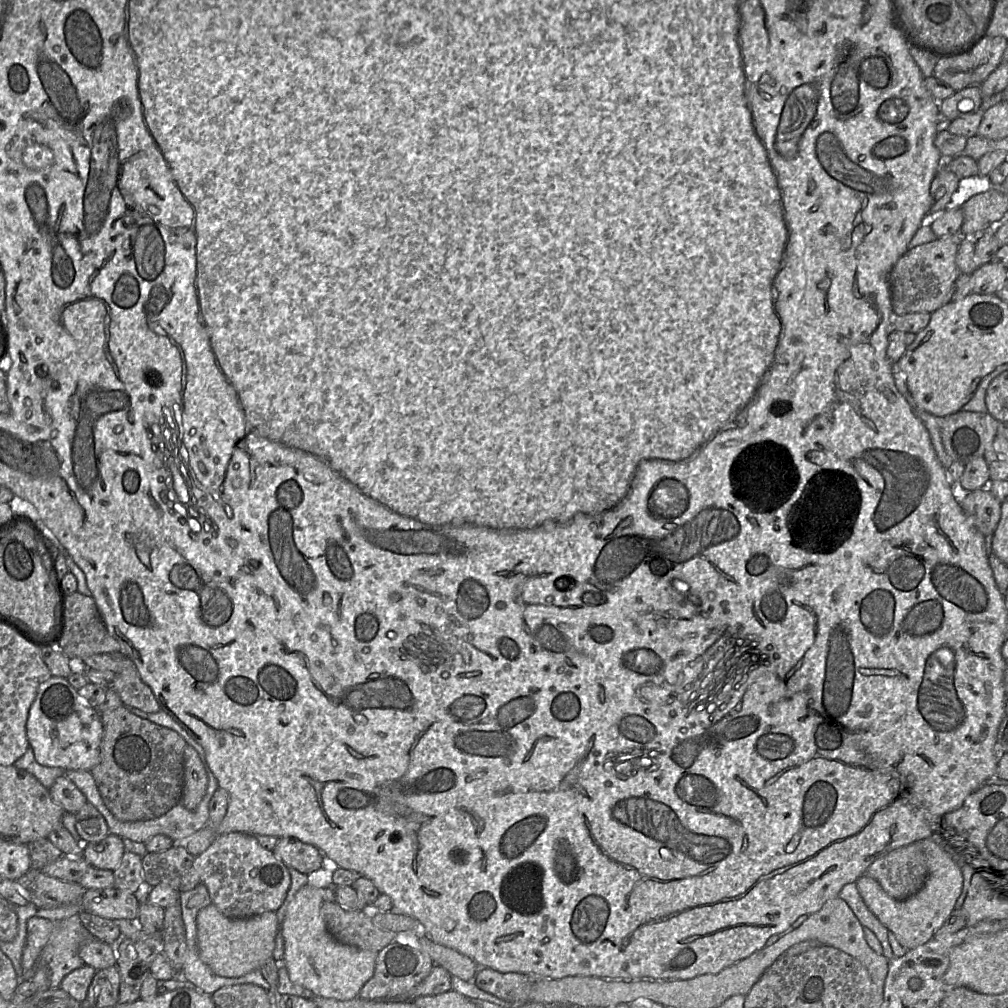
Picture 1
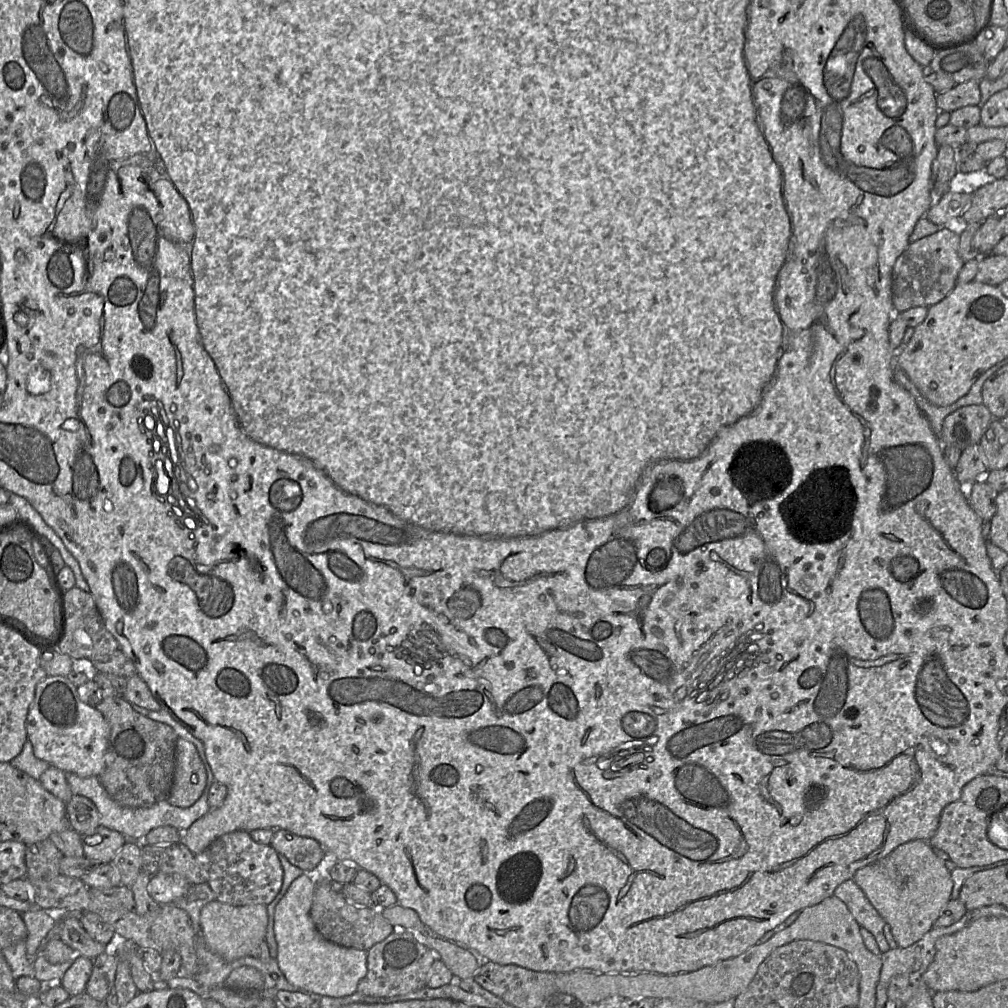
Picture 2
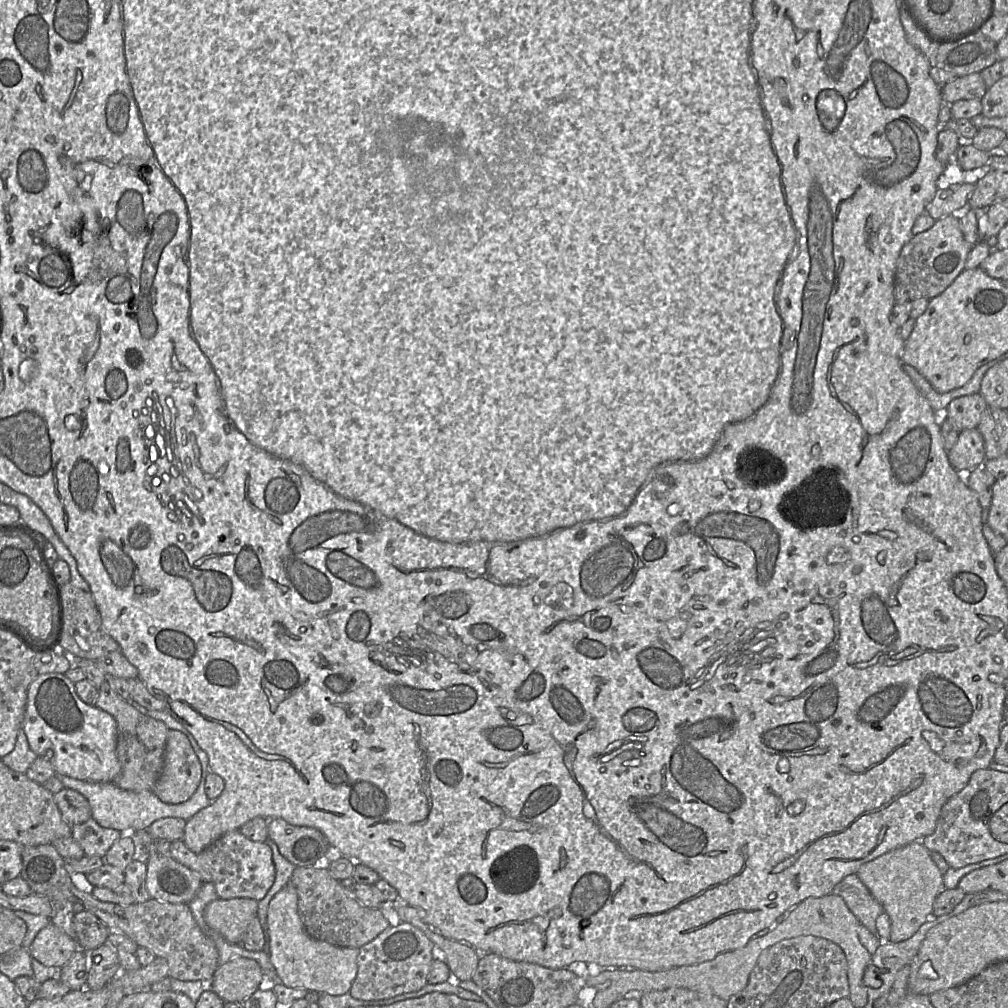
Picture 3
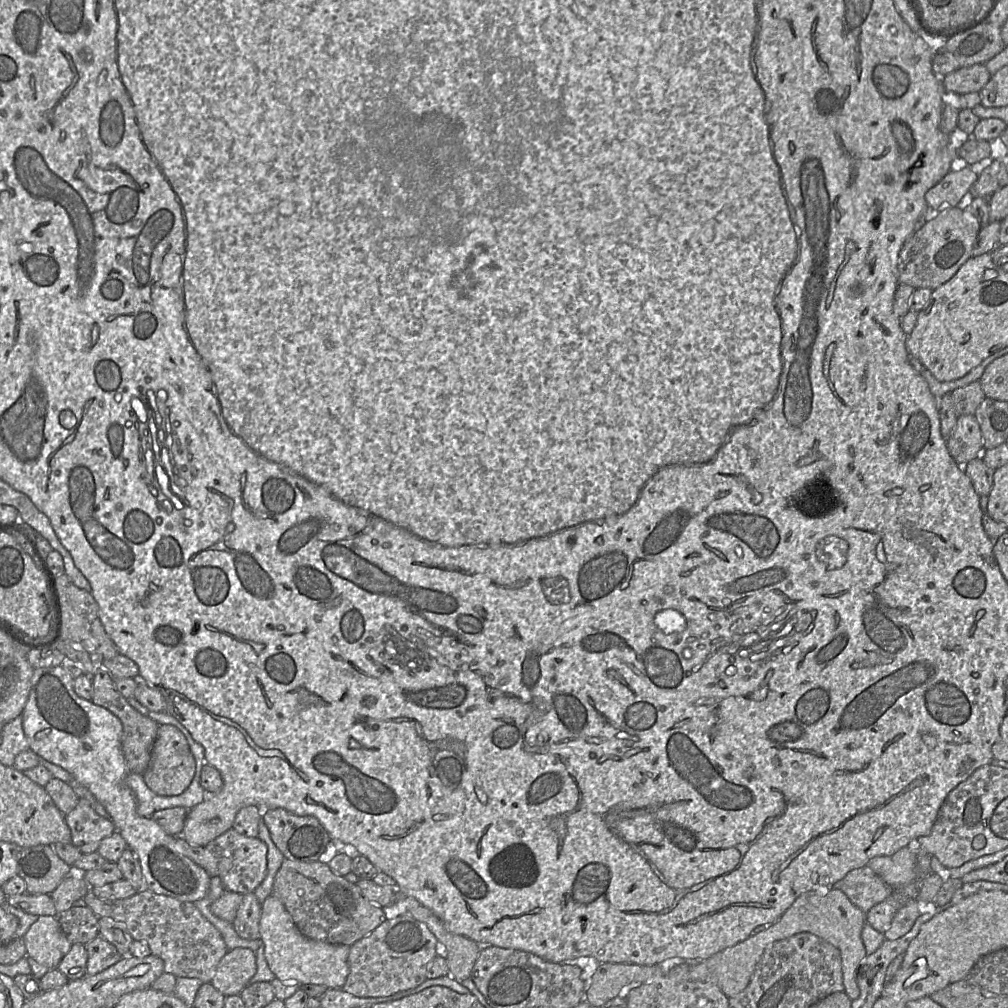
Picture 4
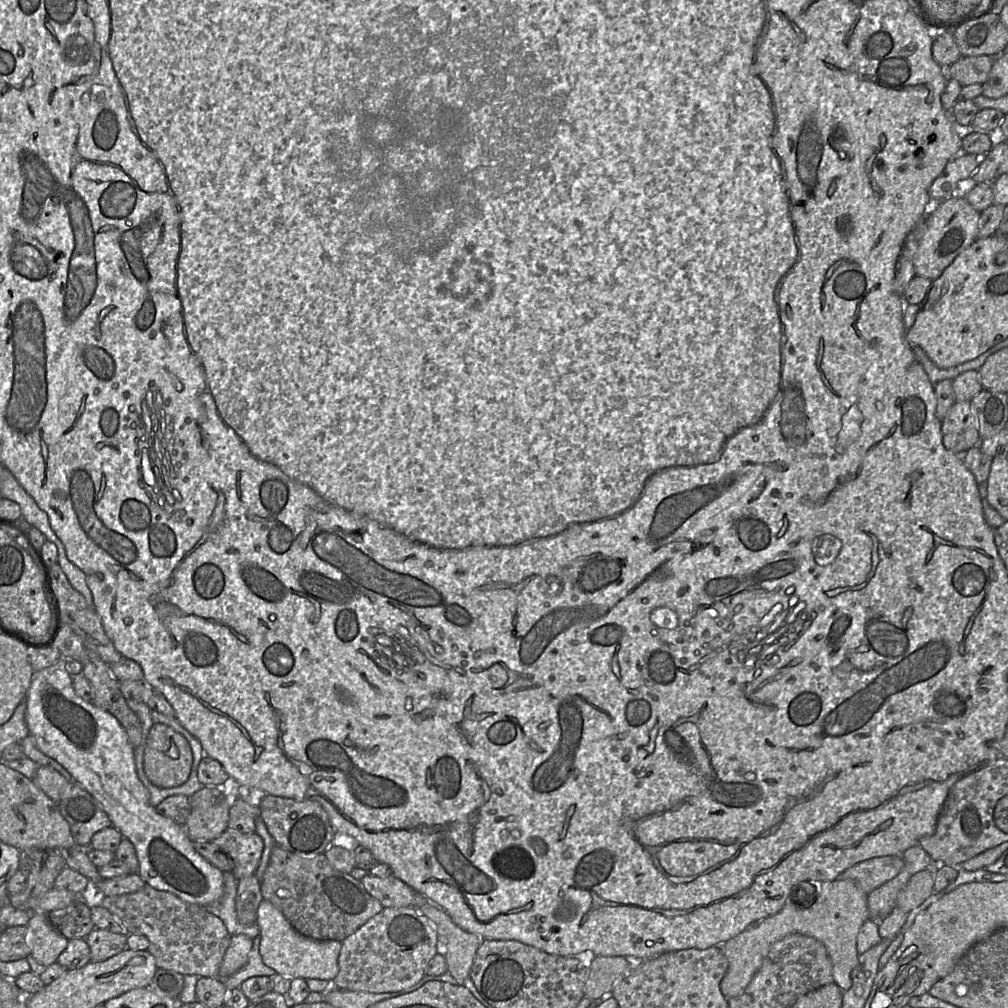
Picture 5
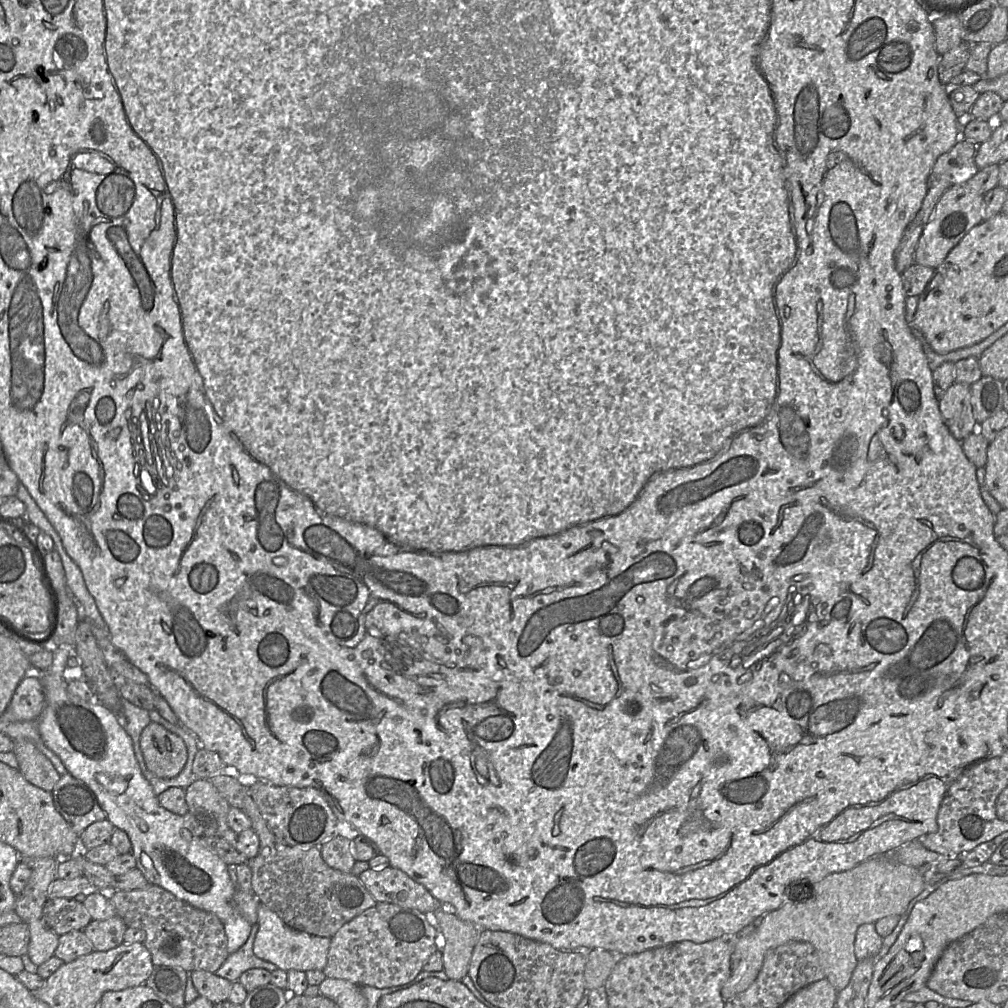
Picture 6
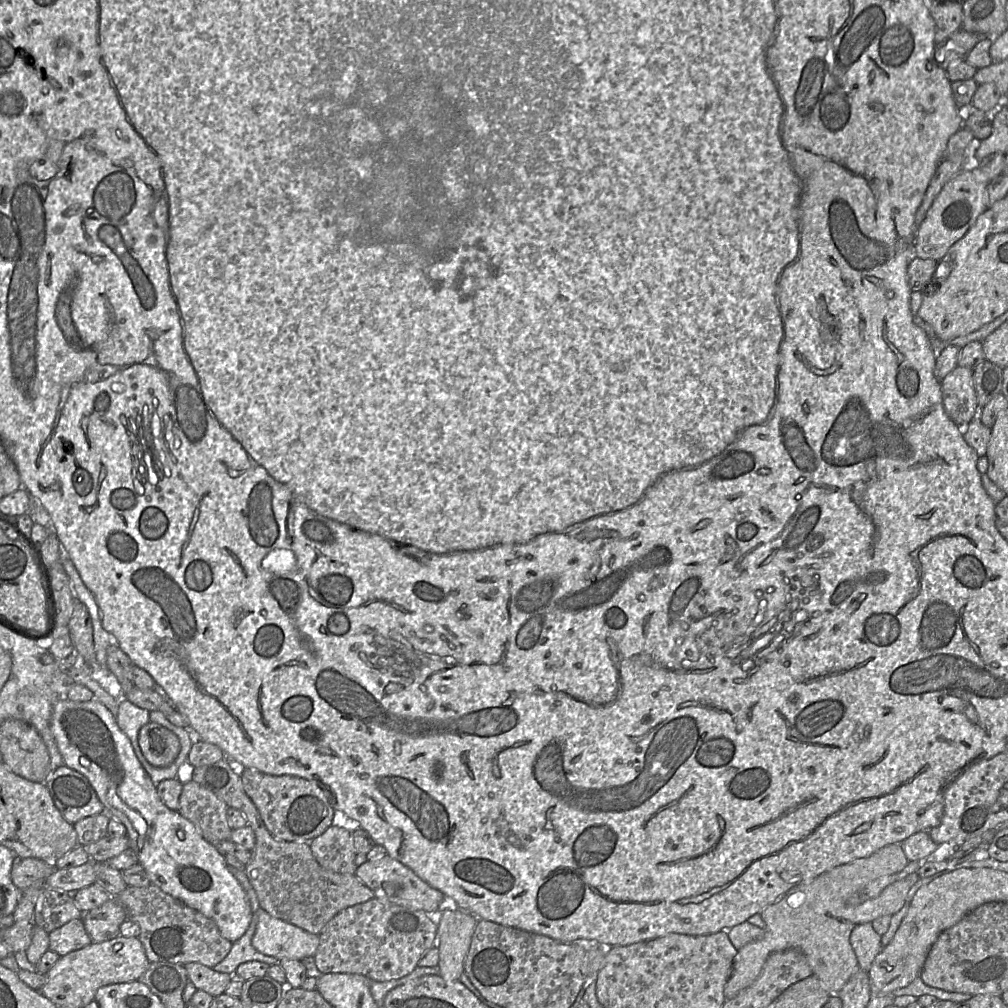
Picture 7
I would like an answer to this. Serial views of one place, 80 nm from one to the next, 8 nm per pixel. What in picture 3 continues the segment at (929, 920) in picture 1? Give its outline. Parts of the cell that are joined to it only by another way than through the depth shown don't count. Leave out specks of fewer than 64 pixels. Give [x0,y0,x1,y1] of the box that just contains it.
[856,841,946,942]

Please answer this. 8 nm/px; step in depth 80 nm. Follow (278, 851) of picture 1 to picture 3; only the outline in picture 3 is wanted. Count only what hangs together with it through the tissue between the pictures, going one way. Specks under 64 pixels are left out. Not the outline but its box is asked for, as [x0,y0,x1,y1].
[267,817,330,867]

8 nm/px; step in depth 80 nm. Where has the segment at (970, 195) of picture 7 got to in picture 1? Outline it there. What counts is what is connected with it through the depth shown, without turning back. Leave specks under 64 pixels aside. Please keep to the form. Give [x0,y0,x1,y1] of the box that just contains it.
[889,235,960,316]

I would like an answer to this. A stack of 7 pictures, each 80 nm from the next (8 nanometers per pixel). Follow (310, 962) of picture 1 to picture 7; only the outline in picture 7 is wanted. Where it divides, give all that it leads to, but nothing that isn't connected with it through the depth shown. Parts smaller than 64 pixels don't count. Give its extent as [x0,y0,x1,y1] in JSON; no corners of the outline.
[252,908,319,961]

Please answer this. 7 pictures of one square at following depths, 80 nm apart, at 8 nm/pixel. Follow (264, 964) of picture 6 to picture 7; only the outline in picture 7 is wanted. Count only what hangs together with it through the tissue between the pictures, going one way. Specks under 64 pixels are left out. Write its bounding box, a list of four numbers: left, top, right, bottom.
[214,913,279,975]

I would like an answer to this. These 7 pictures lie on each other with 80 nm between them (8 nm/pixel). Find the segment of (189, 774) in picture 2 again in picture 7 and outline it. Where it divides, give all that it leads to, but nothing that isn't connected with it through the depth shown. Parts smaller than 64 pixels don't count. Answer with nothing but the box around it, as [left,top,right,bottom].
[138,721,181,768]

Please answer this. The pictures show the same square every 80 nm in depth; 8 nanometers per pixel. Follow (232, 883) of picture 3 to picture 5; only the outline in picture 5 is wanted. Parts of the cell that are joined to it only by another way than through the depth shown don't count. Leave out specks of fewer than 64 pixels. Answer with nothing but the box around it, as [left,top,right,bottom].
[212,829,264,880]

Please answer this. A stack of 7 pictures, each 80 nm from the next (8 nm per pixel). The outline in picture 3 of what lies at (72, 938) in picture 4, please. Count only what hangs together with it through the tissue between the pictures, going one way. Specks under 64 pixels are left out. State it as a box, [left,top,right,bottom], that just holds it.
[73,910,110,951]

